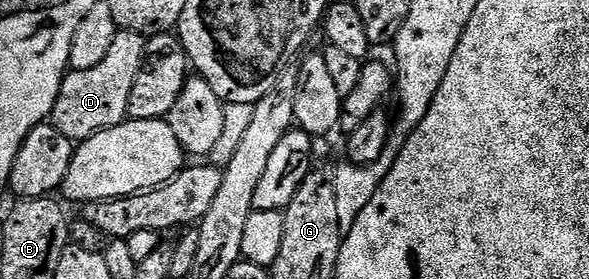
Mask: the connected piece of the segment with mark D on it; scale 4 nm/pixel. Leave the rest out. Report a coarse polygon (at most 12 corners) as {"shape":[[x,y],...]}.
{"shape":[[117,30],[65,74],[50,116],[83,141],[128,119],[145,36]]}

